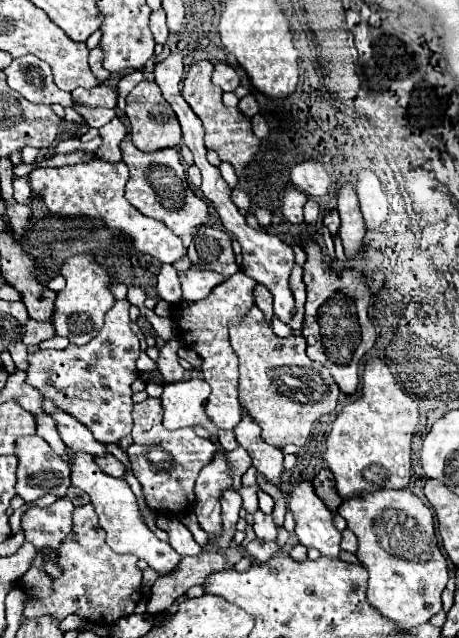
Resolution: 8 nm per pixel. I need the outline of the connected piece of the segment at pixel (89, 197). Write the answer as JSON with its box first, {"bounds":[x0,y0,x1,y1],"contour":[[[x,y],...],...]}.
{"bounds":[29,159,187,263],"contour":[[[91,159],[87,163],[77,163],[77,165],[65,165],[65,167],[55,167],[55,169],[35,169],[29,173],[31,177],[31,187],[43,195],[43,201],[53,213],[59,215],[87,215],[87,217],[97,217],[105,221],[105,225],[113,233],[121,233],[131,237],[131,245],[161,263],[175,263],[181,257],[187,255],[187,249],[183,247],[181,239],[167,229],[163,223],[145,217],[139,213],[135,207],[129,205],[129,201],[123,197],[123,187],[127,183],[127,165],[121,163],[107,163],[103,159]]]}

